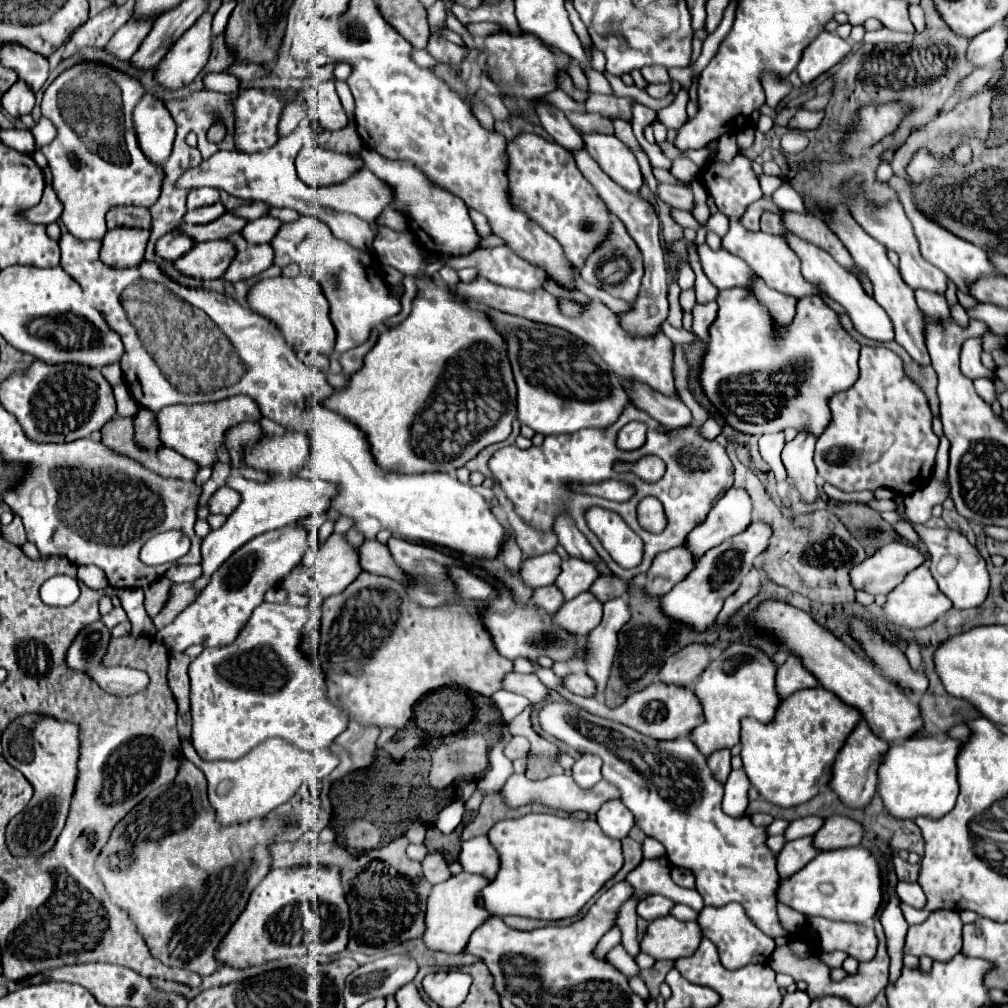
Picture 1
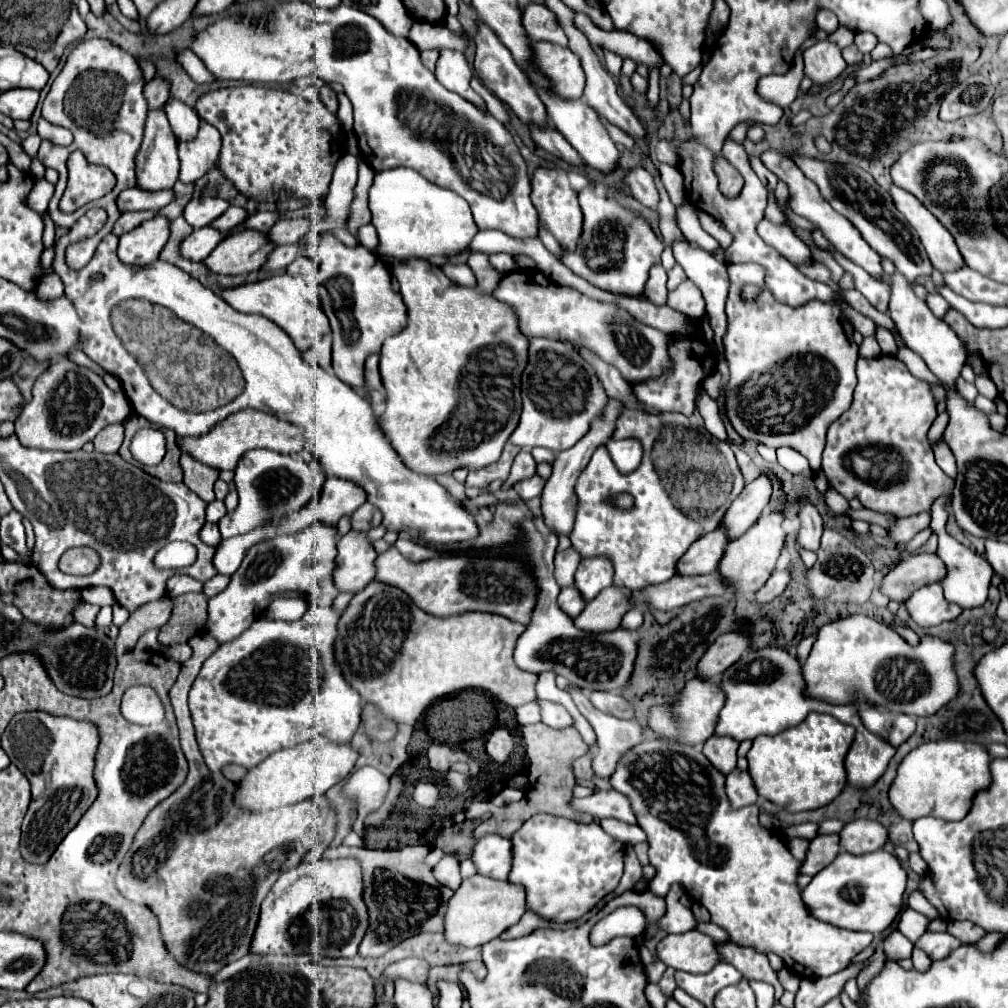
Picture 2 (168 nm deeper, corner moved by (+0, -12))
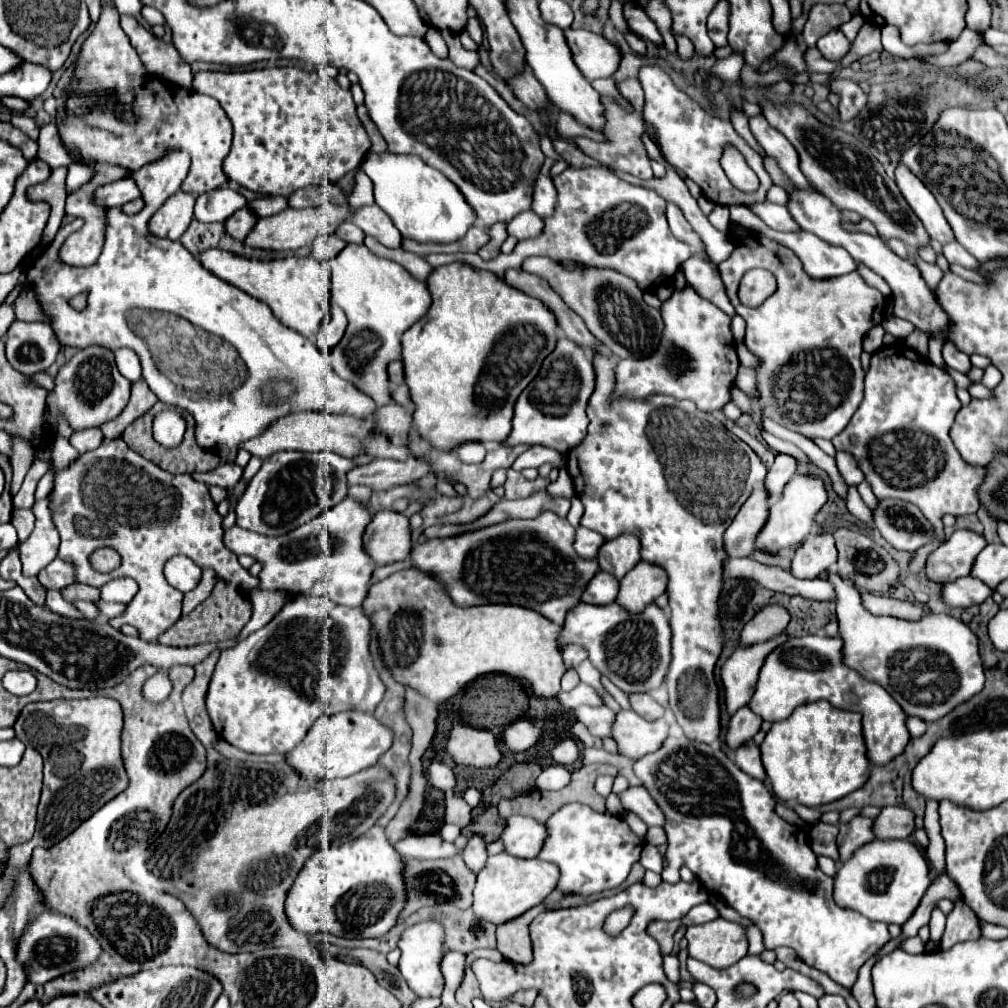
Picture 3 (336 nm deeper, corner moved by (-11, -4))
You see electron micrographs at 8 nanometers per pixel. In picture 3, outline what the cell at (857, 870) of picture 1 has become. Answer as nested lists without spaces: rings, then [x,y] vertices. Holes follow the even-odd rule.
[[[873,840],[861,846],[835,876],[835,902],[869,920],[903,926],[929,888],[929,862],[909,840]]]

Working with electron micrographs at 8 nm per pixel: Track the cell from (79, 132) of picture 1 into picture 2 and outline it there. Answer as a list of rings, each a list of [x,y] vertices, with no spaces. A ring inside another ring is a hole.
[[[94,38],[94,40],[80,42],[72,50],[62,72],[54,80],[54,84],[44,100],[42,118],[46,118],[48,122],[52,122],[56,126],[68,128],[74,134],[74,142],[66,148],[54,146],[52,142],[42,142],[40,150],[38,150],[38,160],[44,166],[50,166],[60,174],[60,178],[56,182],[56,192],[54,192],[54,196],[50,200],[50,208],[48,208],[54,224],[62,226],[62,228],[70,228],[86,210],[90,210],[94,206],[100,206],[108,212],[108,222],[96,236],[68,246],[66,262],[74,270],[88,264],[88,260],[92,258],[100,240],[112,232],[114,222],[120,218],[120,208],[116,208],[116,196],[124,188],[136,186],[134,152],[138,152],[138,148],[140,148],[142,128],[144,128],[144,120],[148,114],[148,102],[144,98],[144,84],[146,82],[142,76],[142,68],[130,54],[126,54],[122,48],[118,48],[116,44],[112,44],[108,40]],[[74,150],[82,150],[82,154],[88,158],[90,164],[102,164],[108,170],[112,170],[112,174],[116,176],[116,186],[110,194],[104,196],[104,200],[88,202],[86,206],[78,208],[76,212],[66,214],[60,210],[58,202],[66,188],[66,176],[68,176],[66,174],[66,158]]]

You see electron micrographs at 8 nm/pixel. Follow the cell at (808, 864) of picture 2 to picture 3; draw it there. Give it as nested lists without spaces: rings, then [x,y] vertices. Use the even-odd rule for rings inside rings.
[[[857,816],[851,822],[839,824],[839,836],[837,836],[837,846],[839,846],[839,856],[841,862],[847,862],[857,848],[863,844],[875,840],[873,834],[873,818]]]

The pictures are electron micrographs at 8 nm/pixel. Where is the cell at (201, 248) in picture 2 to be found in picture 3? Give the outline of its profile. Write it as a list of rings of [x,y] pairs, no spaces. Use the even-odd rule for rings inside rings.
[[[245,206],[245,208],[241,208],[239,212],[235,212],[235,214],[225,222],[225,226],[227,226],[227,232],[229,232],[233,238],[245,240],[247,232],[251,232],[251,228],[255,226],[255,220],[259,220],[259,218],[255,218],[255,212],[251,212],[251,210]]]

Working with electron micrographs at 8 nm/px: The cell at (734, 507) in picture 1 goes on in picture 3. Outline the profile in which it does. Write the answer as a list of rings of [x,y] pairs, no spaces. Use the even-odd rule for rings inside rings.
[[[777,454],[775,462],[769,468],[767,478],[765,478],[765,486],[767,486],[769,494],[779,496],[795,472],[797,472],[797,458],[789,456],[789,454]]]

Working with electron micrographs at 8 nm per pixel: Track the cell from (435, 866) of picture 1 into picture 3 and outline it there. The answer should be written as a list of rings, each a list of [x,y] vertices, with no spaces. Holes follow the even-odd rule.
[[[477,834],[471,836],[469,844],[463,850],[463,860],[471,868],[471,872],[475,872],[475,874],[485,866],[485,862],[487,862],[487,844],[481,836],[477,836]]]

